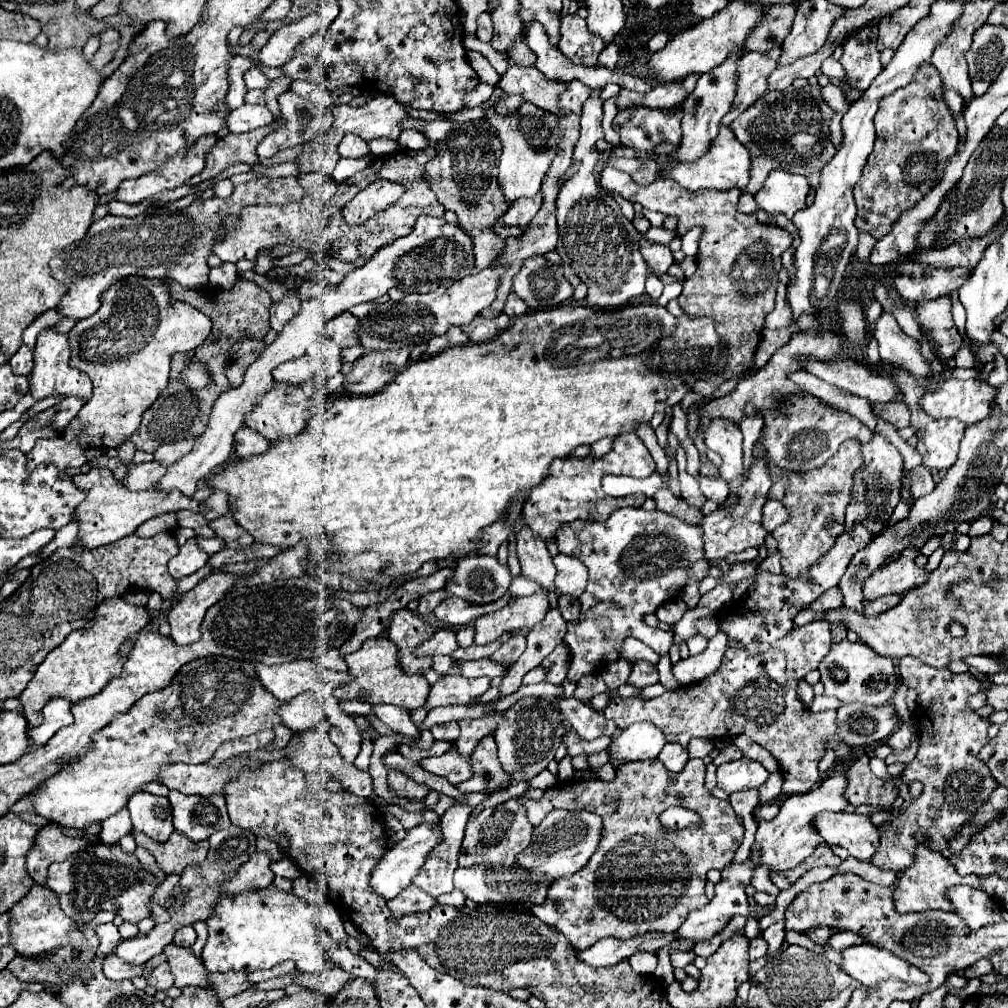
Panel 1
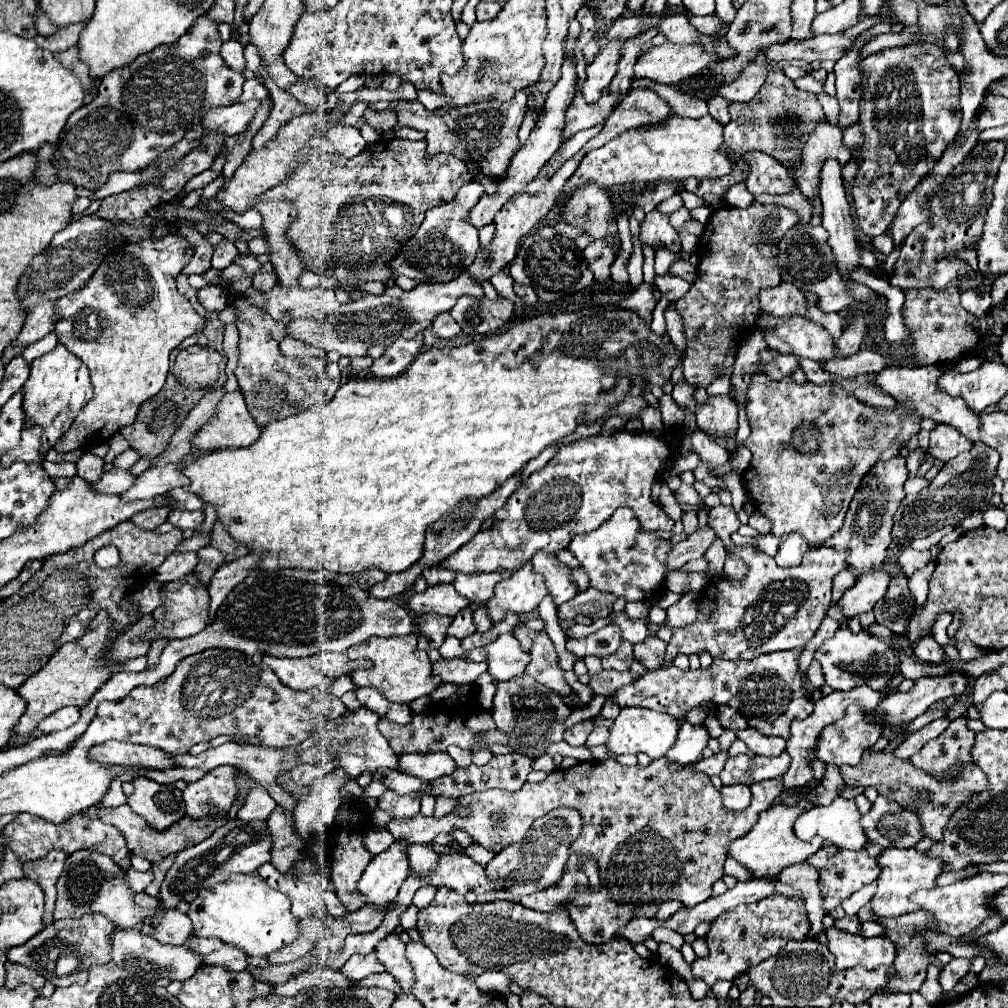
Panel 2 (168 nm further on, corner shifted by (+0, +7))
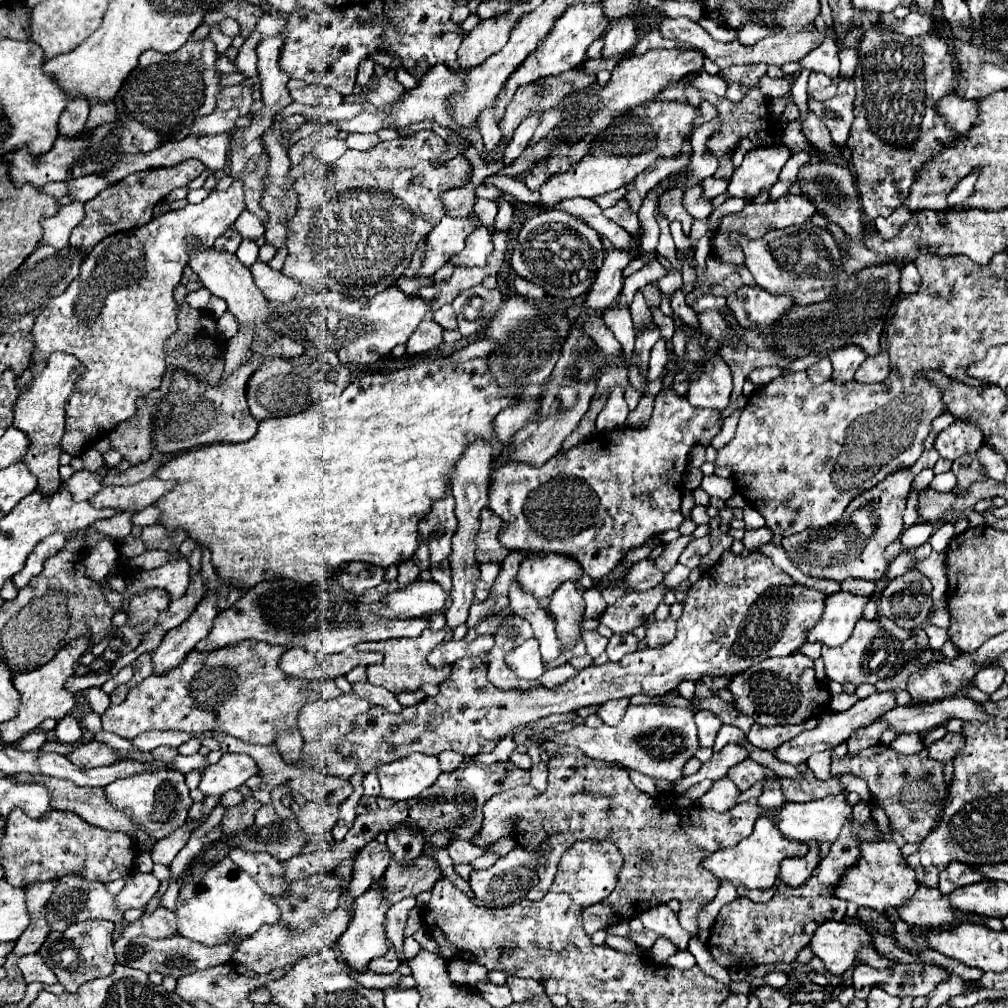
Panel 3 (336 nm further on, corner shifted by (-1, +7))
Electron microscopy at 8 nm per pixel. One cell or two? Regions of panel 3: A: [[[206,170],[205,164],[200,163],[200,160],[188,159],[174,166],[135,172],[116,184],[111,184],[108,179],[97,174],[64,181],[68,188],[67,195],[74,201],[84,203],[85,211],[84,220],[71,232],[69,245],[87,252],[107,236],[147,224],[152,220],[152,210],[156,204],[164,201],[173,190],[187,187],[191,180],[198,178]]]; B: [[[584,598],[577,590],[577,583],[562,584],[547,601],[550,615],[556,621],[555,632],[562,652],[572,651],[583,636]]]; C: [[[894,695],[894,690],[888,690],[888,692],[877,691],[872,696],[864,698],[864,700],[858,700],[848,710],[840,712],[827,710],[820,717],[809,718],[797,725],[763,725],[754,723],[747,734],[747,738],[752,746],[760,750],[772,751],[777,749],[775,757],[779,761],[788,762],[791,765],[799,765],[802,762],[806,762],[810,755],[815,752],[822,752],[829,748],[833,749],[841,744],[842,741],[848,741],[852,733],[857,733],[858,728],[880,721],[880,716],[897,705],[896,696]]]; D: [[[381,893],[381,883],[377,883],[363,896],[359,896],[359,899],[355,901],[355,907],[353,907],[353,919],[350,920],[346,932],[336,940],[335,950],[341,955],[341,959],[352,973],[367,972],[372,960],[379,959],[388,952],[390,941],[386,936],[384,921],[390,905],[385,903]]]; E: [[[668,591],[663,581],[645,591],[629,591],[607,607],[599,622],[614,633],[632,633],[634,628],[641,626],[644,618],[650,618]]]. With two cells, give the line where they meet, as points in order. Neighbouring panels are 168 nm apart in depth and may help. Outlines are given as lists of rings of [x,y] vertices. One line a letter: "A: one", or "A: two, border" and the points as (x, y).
A: two, border (111, 185), (108, 185), (84, 203)
B: one
C: two, border (819, 717), (818, 722), (813, 728), (802, 731), (776, 748)
D: one
E: one

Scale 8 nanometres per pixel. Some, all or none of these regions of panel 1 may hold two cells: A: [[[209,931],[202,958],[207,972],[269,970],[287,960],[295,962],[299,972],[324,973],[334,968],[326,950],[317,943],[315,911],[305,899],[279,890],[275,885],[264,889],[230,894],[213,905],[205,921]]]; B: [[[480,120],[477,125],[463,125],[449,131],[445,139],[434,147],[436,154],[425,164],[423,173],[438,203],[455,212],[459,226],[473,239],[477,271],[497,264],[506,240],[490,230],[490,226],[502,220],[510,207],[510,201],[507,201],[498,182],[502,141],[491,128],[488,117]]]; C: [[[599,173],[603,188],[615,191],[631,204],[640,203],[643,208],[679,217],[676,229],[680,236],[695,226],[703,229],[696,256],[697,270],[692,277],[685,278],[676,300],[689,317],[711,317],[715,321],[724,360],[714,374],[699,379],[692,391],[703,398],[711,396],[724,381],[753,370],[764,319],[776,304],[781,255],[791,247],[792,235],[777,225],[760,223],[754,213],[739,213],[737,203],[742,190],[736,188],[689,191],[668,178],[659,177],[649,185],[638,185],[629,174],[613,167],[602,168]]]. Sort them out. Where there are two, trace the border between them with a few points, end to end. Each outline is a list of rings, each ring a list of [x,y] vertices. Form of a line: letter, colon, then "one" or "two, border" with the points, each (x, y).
A: one
B: one
C: one

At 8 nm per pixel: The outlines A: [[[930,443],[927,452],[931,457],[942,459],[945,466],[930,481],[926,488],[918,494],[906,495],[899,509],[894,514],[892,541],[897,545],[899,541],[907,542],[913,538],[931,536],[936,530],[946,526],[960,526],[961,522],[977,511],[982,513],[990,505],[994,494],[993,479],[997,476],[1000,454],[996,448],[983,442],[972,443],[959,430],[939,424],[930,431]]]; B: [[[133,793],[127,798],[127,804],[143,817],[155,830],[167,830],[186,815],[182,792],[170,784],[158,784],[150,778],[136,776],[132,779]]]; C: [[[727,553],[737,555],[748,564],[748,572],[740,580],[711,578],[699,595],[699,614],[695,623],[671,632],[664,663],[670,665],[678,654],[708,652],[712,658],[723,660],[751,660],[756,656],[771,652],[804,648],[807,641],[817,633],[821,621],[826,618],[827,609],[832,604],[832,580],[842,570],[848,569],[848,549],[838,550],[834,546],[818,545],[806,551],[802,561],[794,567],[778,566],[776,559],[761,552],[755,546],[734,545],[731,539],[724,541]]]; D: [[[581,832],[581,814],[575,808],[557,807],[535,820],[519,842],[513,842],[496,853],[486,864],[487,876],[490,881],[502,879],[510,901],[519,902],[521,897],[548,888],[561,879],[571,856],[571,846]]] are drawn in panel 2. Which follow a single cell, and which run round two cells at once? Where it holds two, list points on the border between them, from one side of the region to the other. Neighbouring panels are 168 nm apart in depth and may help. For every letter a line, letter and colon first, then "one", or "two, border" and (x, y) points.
A: two, border (973, 443), (966, 451), (957, 454), (945, 463)
B: one
C: one
D: one

